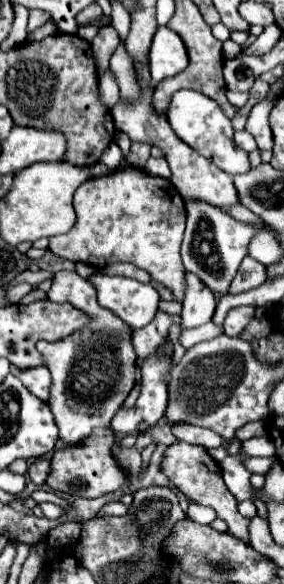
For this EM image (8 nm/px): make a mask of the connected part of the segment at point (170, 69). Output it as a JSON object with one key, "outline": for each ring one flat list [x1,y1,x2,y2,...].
{"outline":[[159,27,149,53,151,77,155,79,155,83,181,73,187,67,187,61,189,59,183,39,169,27]]}

